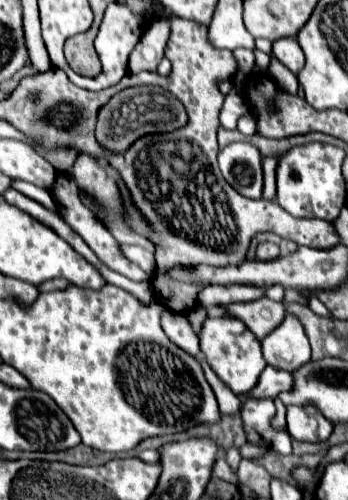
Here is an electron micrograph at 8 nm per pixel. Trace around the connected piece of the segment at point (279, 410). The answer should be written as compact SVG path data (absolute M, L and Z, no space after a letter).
M276 399L276 417L272 419L272 427L284 429L284 425L286 425L286 407L282 405L280 399Z

